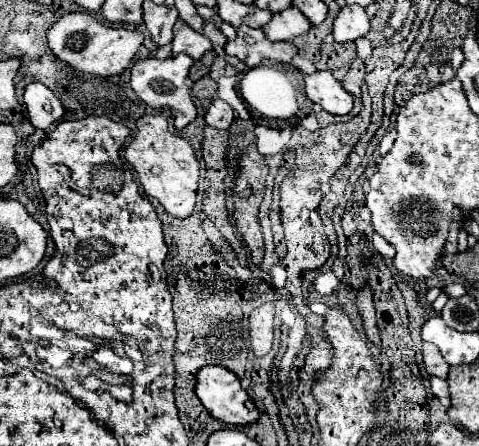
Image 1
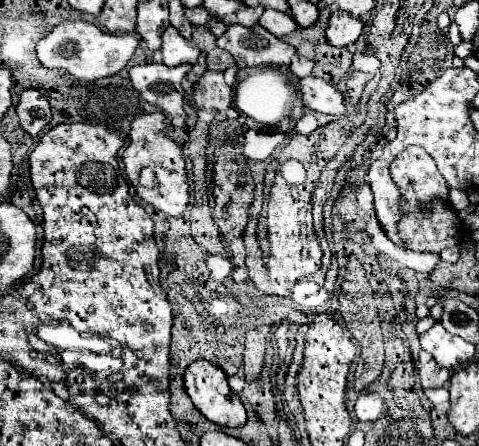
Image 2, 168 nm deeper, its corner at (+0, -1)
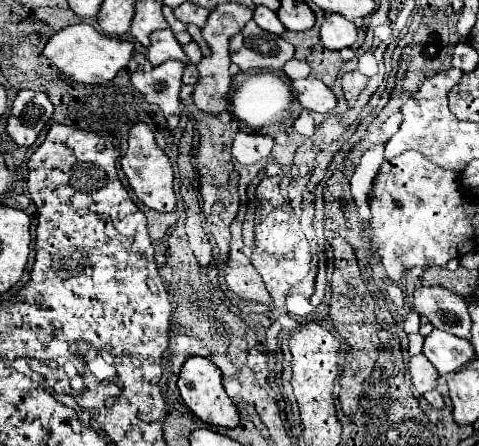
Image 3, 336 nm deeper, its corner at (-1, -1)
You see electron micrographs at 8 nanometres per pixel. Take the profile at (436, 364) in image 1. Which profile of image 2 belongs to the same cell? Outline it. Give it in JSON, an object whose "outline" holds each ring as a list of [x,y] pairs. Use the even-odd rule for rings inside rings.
{"outline":[[[421,350],[421,354],[419,354],[417,372],[419,372],[419,380],[421,380],[423,388],[445,386],[447,380],[451,378],[449,370],[443,370],[443,366],[439,368],[439,364],[435,362],[435,358],[431,358],[431,354],[427,354],[425,350]]]}

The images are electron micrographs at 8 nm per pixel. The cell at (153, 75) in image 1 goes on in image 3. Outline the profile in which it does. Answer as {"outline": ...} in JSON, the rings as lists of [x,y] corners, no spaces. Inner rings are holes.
{"outline":[[[178,60],[162,62],[154,66],[150,72],[134,72],[132,84],[142,96],[150,102],[160,106],[168,128],[176,128],[180,120],[180,86],[182,86],[182,70],[184,64]]]}

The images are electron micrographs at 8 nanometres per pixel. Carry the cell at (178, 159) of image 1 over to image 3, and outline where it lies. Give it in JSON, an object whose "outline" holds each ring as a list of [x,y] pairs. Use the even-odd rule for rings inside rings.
{"outline":[[[140,122],[130,128],[128,150],[120,164],[122,164],[122,172],[128,178],[130,188],[134,190],[136,198],[144,206],[148,206],[150,210],[156,210],[156,212],[172,212],[174,210],[176,196],[174,196],[174,188],[172,188],[172,180],[174,180],[172,166],[170,166],[170,160],[166,158],[166,154],[156,146],[154,132],[152,132],[150,124]]]}

